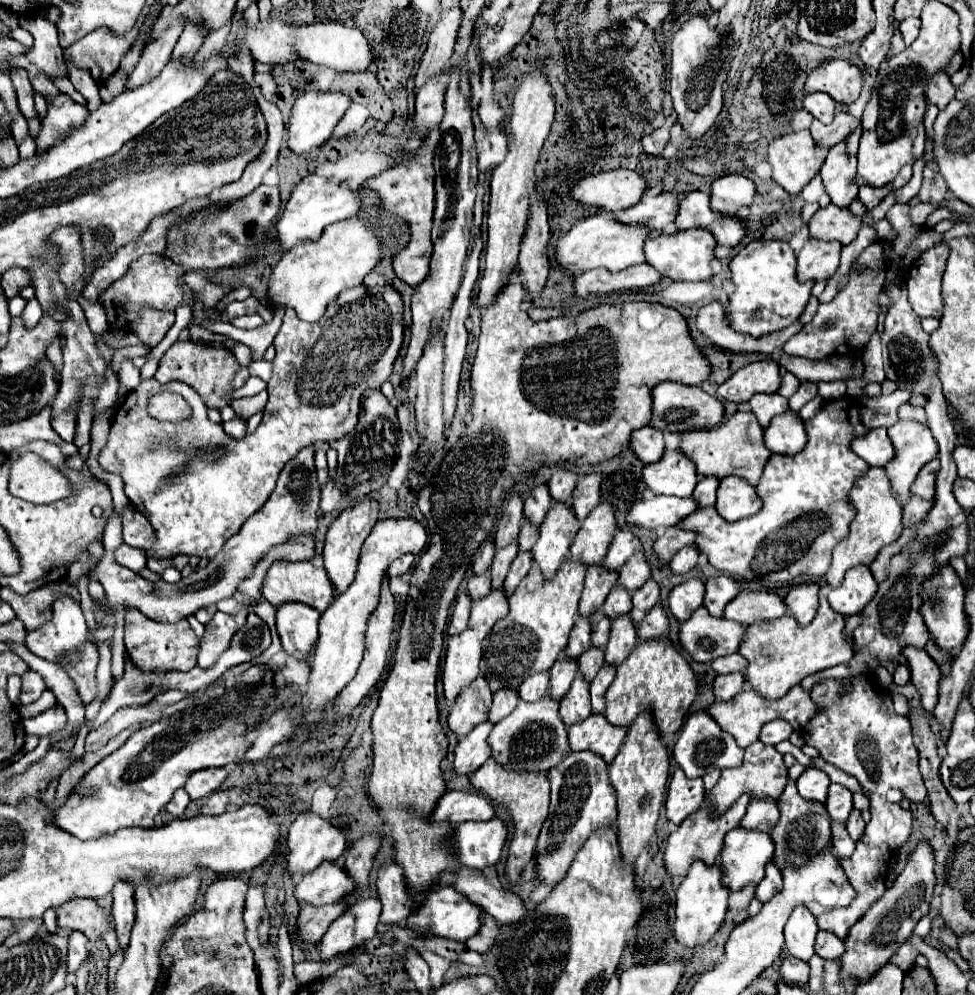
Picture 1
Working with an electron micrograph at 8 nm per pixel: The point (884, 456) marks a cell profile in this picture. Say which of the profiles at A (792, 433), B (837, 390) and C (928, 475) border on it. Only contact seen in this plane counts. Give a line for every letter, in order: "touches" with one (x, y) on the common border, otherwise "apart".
A: apart
B: apart
C: apart

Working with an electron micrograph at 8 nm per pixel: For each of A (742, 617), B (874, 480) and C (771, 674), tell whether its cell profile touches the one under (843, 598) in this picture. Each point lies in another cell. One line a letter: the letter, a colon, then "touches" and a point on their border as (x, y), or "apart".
A: apart
B: touches (846, 572)
C: touches (834, 610)

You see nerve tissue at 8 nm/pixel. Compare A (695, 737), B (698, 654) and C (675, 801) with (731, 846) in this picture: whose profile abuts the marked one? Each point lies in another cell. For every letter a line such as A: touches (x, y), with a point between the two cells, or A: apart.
A: apart
B: apart
C: apart

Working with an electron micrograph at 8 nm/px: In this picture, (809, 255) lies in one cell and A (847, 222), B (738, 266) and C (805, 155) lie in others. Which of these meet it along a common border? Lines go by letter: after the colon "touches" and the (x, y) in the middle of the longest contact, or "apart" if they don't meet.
A: touches (827, 241)
B: touches (796, 274)
C: apart

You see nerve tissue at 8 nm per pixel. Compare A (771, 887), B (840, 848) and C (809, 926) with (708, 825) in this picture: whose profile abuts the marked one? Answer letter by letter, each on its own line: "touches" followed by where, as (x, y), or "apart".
A: apart
B: apart
C: apart

